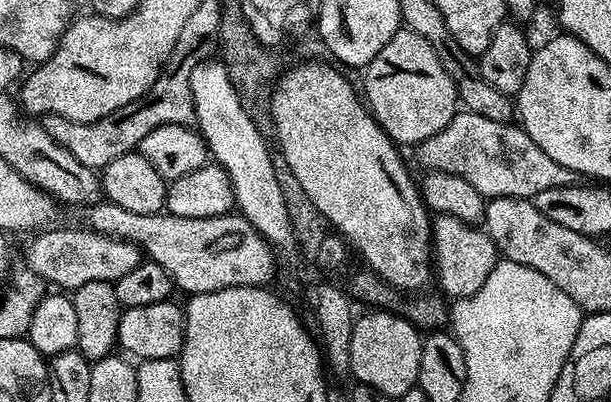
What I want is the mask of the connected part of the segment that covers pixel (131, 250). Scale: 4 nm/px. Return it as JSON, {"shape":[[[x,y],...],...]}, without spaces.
{"shape":[[[50,227],[39,232],[38,237],[26,249],[25,268],[30,269],[43,282],[52,284],[62,291],[73,291],[84,287],[84,283],[97,281],[115,282],[120,275],[128,275],[132,267],[140,260],[138,246],[130,241],[122,241],[118,237],[109,237],[103,233],[95,233],[89,227],[82,229],[58,229]]]}

